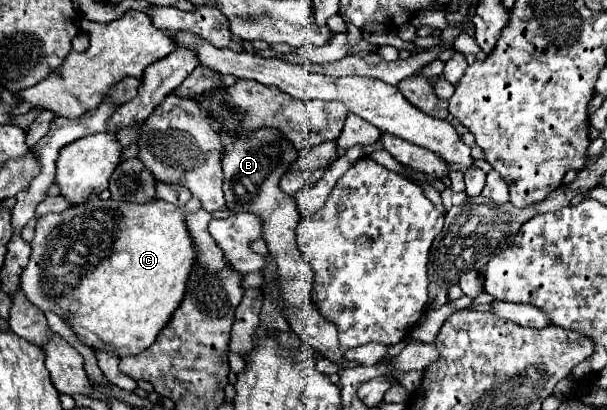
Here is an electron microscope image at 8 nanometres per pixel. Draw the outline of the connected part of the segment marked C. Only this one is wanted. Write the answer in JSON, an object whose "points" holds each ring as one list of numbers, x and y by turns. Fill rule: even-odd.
{"points":[[94,199,94,201,86,201,78,207,68,207,62,213,48,213,38,217,36,221,36,235,30,241,32,245,32,255,30,255,30,263,26,265,26,269,22,271,20,277,20,289,22,293,28,297,28,301,32,305,36,305,40,311,52,311,60,317,70,315,70,327,74,329,74,333,78,335,78,339,82,339,84,345,88,345,90,349,98,351,108,351,110,355,116,357,124,357,124,355,138,355,142,351,146,351,156,335,160,333,160,329,170,321,170,315,178,309,184,291,186,291,186,279,188,279,188,271,192,269,192,263,196,259,196,249,192,247,192,239,188,235,188,229,184,227,184,213,178,207,172,207,172,203,164,203,164,201,150,201,144,205,138,203,120,203,114,199,102,201,102,199]]}

